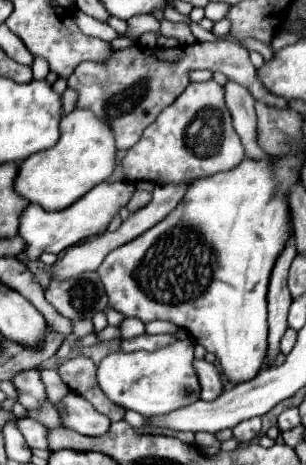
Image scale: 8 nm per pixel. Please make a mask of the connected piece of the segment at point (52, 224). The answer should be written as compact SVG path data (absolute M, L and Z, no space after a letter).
M102 182L94 186L94 190L86 192L86 196L82 196L78 202L70 204L66 210L48 212L38 204L28 204L28 208L22 214L22 224L20 224L20 236L28 244L26 248L28 258L40 258L42 252L60 254L62 250L78 244L84 238L106 232L110 220L128 204L134 190L136 186L132 182L114 182L114 184Z

